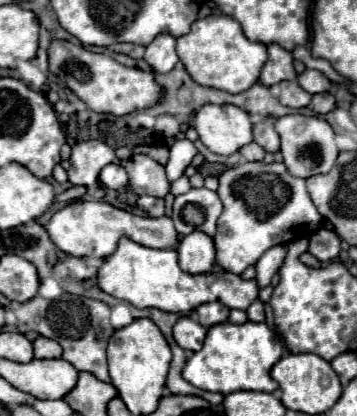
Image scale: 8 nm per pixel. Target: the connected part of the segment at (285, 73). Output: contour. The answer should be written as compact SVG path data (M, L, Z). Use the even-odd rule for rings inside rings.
M278 44L268 46L268 62L262 68L260 82L266 86L278 84L282 80L296 80L298 74L294 70L294 58L288 50Z

